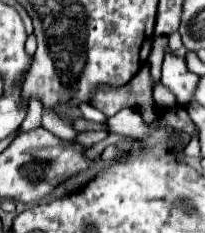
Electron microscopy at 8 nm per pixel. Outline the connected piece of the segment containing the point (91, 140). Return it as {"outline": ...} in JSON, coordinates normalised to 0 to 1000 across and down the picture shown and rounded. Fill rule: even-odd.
{"outline":[[[415,562],[415,571],[385,571],[346,614],[395,622],[395,631],[444,631],[444,622],[463,622],[463,614],[502,605],[512,588],[522,588],[522,571],[512,571],[512,562]]]}

